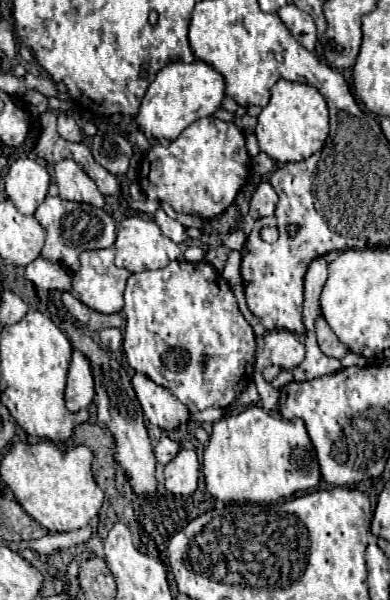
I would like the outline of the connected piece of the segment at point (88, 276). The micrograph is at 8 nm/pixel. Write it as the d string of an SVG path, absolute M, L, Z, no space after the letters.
M95 249L95 251L83 251L81 259L81 267L77 273L73 273L73 295L85 303L87 307L99 311L99 313L115 313L123 309L123 291L125 291L125 283L129 279L129 271L127 269L119 269L115 267L113 259L115 253L113 249Z

